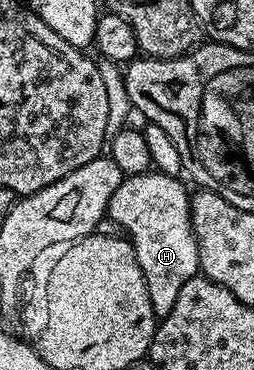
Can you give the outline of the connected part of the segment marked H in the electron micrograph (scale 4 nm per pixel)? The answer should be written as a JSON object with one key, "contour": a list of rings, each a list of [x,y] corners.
{"contour":[[[150,169],[145,175],[130,175],[125,177],[122,185],[114,189],[108,202],[109,220],[113,219],[118,226],[124,227],[123,234],[132,244],[138,257],[138,265],[146,281],[146,293],[150,293],[150,305],[157,317],[163,317],[174,309],[174,301],[178,301],[178,293],[182,285],[190,281],[200,271],[200,254],[196,244],[196,234],[192,228],[192,201],[190,191],[180,184],[175,175],[163,175],[161,171]]]}

